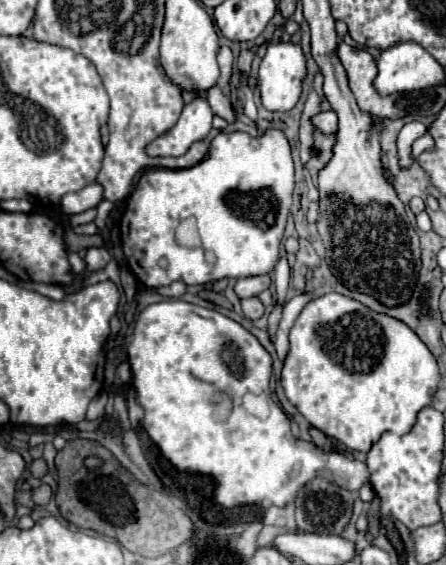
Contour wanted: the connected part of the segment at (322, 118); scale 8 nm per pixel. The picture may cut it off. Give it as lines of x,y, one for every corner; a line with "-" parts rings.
322,111
322,113
318,113
318,115
312,117
312,125
314,125
322,135
328,137
328,135
336,133
336,129
338,129
338,117
336,117
334,111

